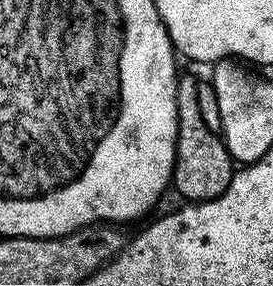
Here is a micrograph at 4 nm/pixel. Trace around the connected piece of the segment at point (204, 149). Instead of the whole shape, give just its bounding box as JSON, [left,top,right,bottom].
[171,78,234,204]

